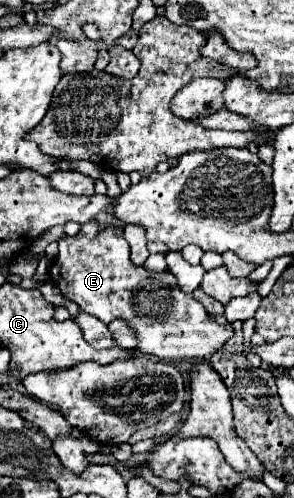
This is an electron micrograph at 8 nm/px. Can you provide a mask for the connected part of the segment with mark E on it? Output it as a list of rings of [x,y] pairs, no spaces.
[[[86,222],[76,236],[60,238],[60,252],[52,262],[50,274],[52,282],[62,290],[62,294],[76,302],[82,312],[88,312],[100,318],[104,324],[120,318],[124,320],[138,338],[138,350],[142,354],[156,356],[160,360],[180,360],[180,358],[210,358],[216,350],[224,346],[224,342],[232,336],[232,326],[216,324],[204,306],[190,294],[180,290],[176,278],[170,270],[152,272],[146,266],[136,266],[130,260],[130,246],[124,238],[122,228],[114,230],[98,230],[96,222]]]

